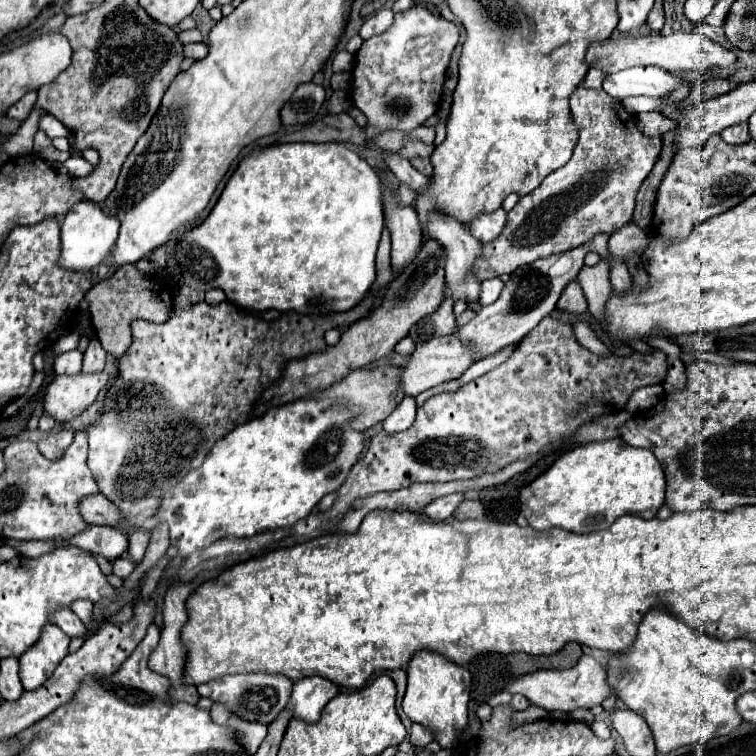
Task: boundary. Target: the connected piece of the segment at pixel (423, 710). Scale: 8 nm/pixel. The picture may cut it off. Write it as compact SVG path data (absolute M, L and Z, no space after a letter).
M419 652L411 658L407 666L407 692L403 698L403 710L411 722L425 726L433 732L435 742L441 748L451 750L459 732L467 728L467 708L469 708L469 692L471 692L471 674L457 664L451 664L447 658L443 660L435 652Z

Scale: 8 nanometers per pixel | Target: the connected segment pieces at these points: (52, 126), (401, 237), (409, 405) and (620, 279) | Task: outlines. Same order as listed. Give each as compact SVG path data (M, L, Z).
M49 114L41 118L39 126L41 126L41 130L43 130L43 132L47 132L47 134L49 134L49 138L69 136L69 130L67 130L67 128L57 120L57 118L53 118L53 116L49 116Z
M385 192L385 222L391 230L391 268L399 276L419 254L423 244L421 222L411 206L397 206L393 192Z
M411 396L403 398L403 402L383 422L383 429L389 434L407 430L409 424L413 424L413 420L415 420L415 410L417 410L415 398L411 398Z
M621 258L611 262L611 284L613 284L615 292L621 292L621 290L629 288L629 284L631 284L631 274Z

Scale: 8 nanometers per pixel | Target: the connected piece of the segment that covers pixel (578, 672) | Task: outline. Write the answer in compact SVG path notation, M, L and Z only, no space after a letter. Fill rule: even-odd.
M581 656L581 660L569 670L541 670L541 672L525 674L519 680L511 682L507 686L507 692L511 692L511 694L519 692L519 694L527 696L527 700L533 706L543 708L547 712L553 712L553 710L573 712L579 708L601 706L601 702L605 698L615 694L611 684L607 684L607 668L591 656Z

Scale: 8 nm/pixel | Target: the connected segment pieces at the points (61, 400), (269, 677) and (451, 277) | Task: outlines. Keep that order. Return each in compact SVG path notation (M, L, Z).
M107 372L75 374L75 376L55 376L45 392L45 412L57 422L71 420L85 412L99 396L99 392L109 382Z
M259 672L259 674L237 674L237 676L223 676L221 680L213 680L207 684L197 686L201 696L211 698L213 702L223 702L229 706L229 710L245 720L257 720L271 724L277 714L285 708L289 694L291 694L291 680L285 674L271 674L271 672Z
M439 210L429 212L429 218L425 222L425 236L439 240L447 250L447 264L445 264L447 276L445 278L447 278L447 284L451 288L451 298L453 300L465 300L467 304L477 302L479 292L481 292L481 280L475 276L475 262L477 262L477 256L481 254L483 242L473 238L469 228L465 224L457 222L457 218L451 218L449 214L443 214Z

